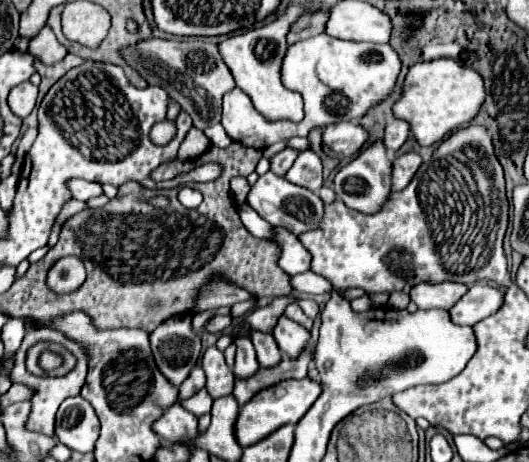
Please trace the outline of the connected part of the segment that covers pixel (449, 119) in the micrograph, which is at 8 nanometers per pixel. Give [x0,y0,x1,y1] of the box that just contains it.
[392,58,484,146]

